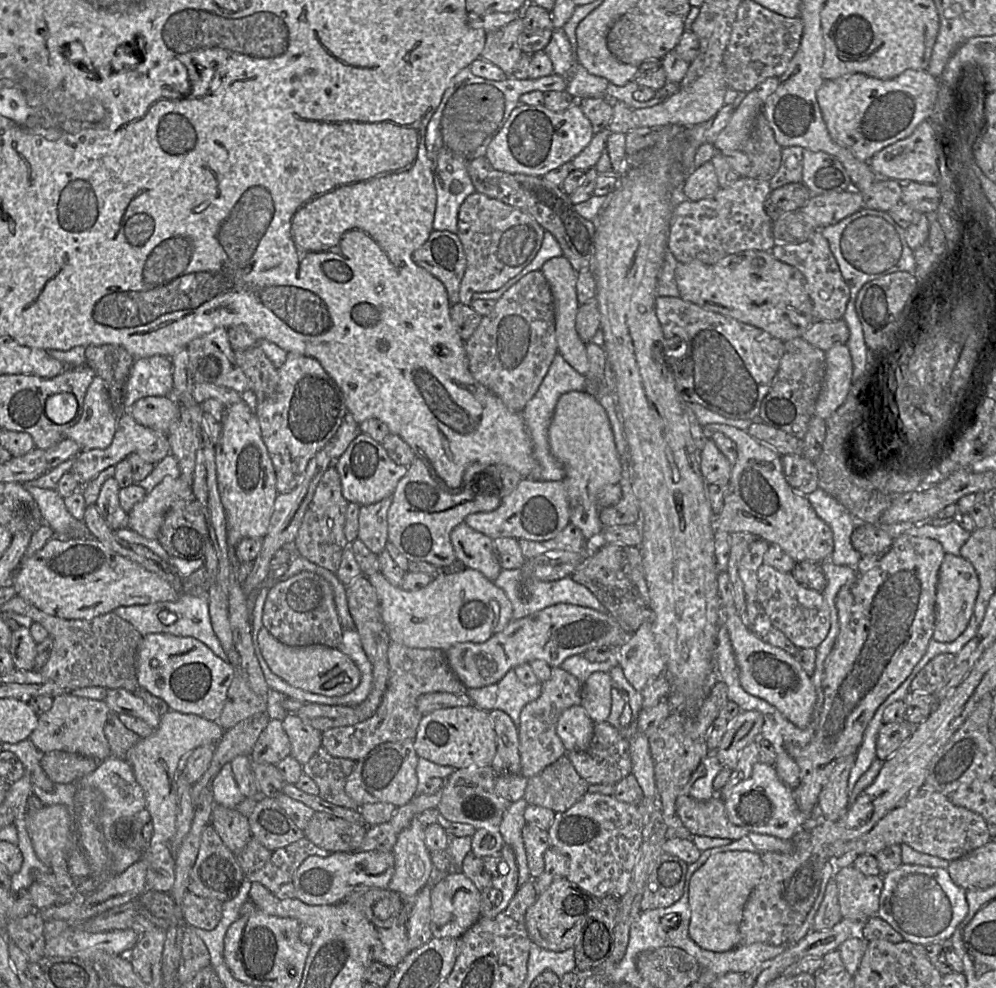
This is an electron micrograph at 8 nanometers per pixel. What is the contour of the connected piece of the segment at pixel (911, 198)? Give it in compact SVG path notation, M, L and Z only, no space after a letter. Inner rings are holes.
M914 181L901 183L901 202L916 212L929 214L936 212L940 202L940 191L936 185Z

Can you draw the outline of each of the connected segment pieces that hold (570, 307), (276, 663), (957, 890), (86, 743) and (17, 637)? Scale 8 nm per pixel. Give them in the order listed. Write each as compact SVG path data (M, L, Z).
M560 256L547 260L540 271L546 278L553 297L554 319L555 319L555 339L557 351L563 359L577 372L586 375L589 371L589 361L586 347L576 330L576 315L580 303L577 299L576 283L578 272L573 268L567 258Z
M266 628L259 630L257 642L270 670L295 688L332 697L353 691L361 682L361 672L356 664L338 648L318 644L288 646L273 637Z
M901 864L883 875L877 916L892 926L906 942L928 945L950 939L968 914L964 888L956 885L947 869Z
M66 692L54 697L50 710L39 715L37 727L29 740L44 753L65 751L90 756L99 761L103 760L110 756L109 744L104 734L104 725L110 712L105 700Z
M8 620L6 624L12 631L12 641L7 649L12 656L16 669L34 670L38 653L37 643L32 638L29 629L19 625L15 620Z

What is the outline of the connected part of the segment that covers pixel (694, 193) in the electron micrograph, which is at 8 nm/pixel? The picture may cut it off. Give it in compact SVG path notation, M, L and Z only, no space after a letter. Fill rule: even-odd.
M706 162L686 177L682 193L687 200L701 200L713 196L720 188L715 168L711 162Z

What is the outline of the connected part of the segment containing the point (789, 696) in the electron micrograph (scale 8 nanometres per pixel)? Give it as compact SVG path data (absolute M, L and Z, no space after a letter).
M719 572L717 581L722 615L735 653L743 689L773 705L797 728L806 728L812 721L816 703L816 690L813 686L812 676L805 673L794 656L770 645L743 624L740 612L734 606L732 585L728 573Z

